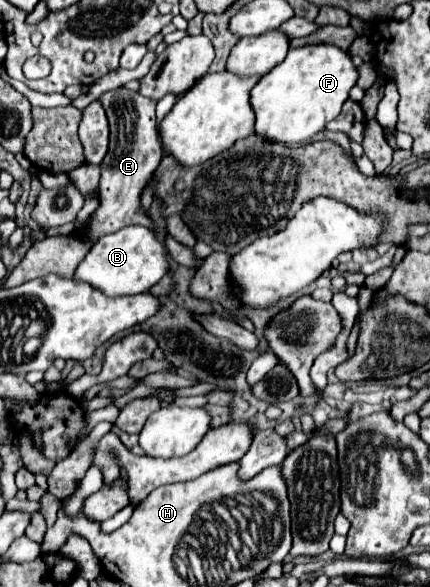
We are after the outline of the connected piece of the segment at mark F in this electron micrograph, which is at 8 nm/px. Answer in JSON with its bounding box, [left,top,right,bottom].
[251,43,357,143]

